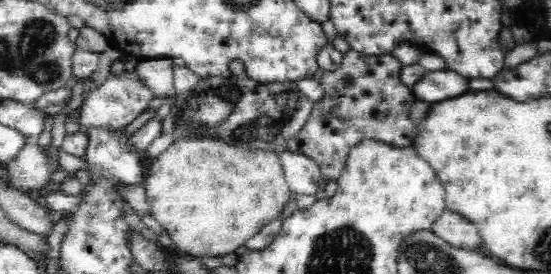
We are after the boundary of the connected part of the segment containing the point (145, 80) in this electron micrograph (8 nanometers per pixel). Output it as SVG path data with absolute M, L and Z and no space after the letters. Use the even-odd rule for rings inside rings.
M144 59L136 67L135 72L141 82L153 91L154 98L170 99L175 96L172 59Z

